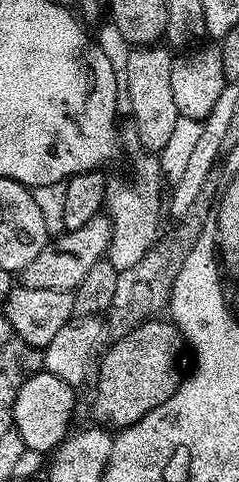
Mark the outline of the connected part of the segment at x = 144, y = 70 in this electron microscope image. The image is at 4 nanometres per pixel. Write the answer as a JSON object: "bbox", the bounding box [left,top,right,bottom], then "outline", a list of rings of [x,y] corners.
{"bbox":[123,46,179,154],"outline":[[[137,46],[125,60],[123,68],[123,88],[129,91],[129,104],[133,107],[131,117],[138,126],[139,138],[142,139],[144,151],[160,154],[170,135],[174,132],[175,122],[179,117],[171,92],[171,72],[174,57],[169,56],[170,49],[162,46]]]}

